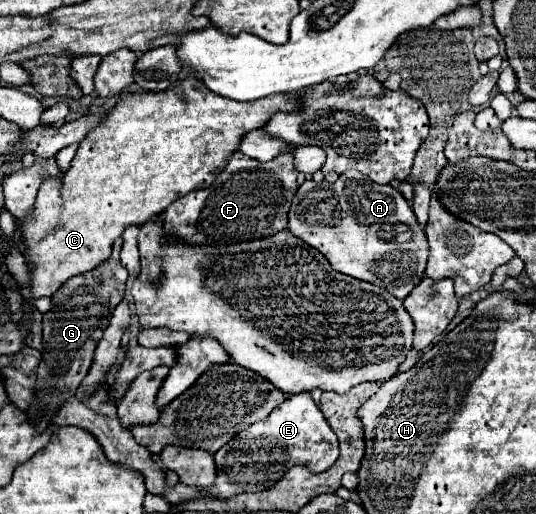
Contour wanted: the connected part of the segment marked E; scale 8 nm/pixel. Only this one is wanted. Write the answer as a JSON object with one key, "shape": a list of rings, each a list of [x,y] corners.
{"shape":[[[308,392],[290,396],[280,408],[274,408],[266,420],[254,422],[228,446],[216,452],[216,482],[212,488],[200,488],[214,498],[232,498],[242,492],[262,492],[272,488],[294,464],[308,464],[312,472],[330,468],[338,458],[338,438],[324,420],[320,408]]]}

